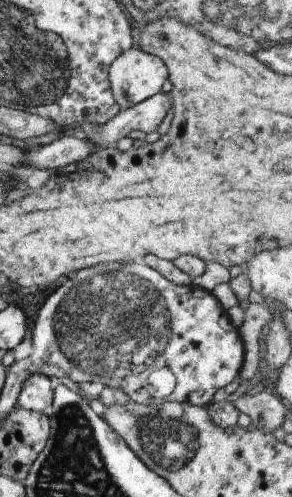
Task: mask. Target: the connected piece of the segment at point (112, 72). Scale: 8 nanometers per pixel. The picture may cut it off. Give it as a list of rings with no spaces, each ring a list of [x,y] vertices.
[[[131,47],[110,63],[107,75],[112,97],[124,111],[160,92],[167,71],[158,57]]]

